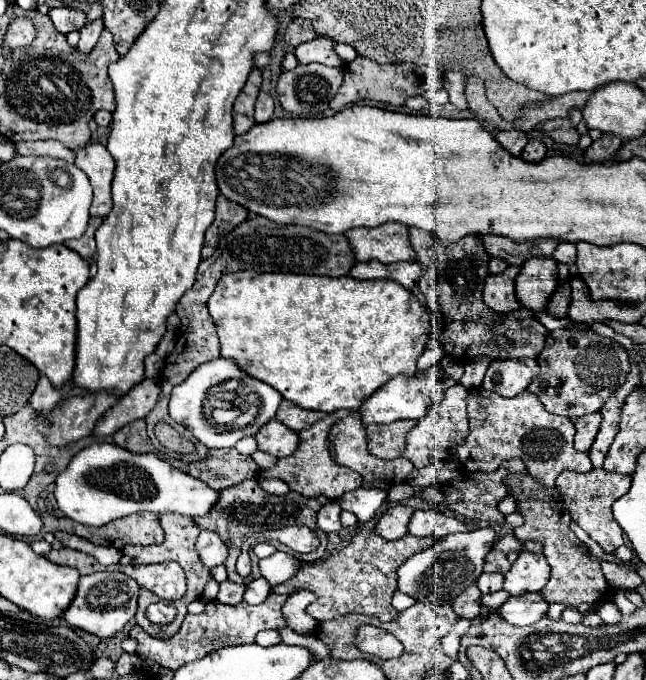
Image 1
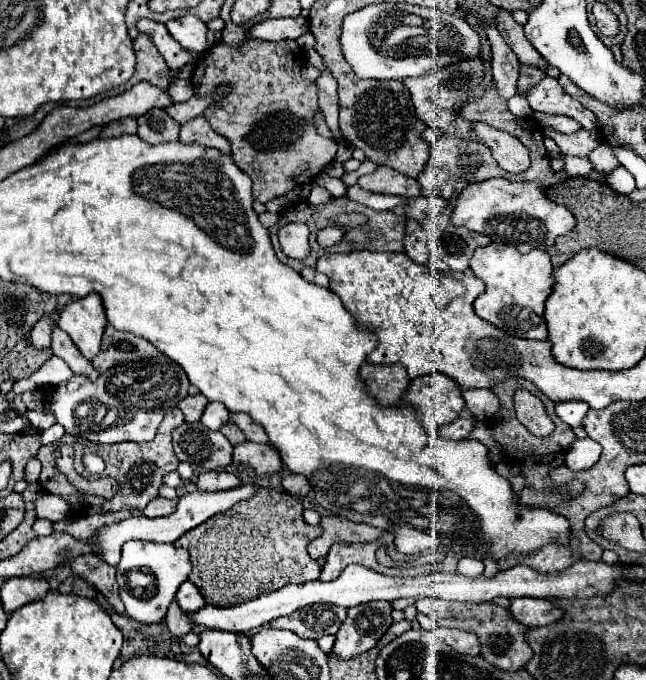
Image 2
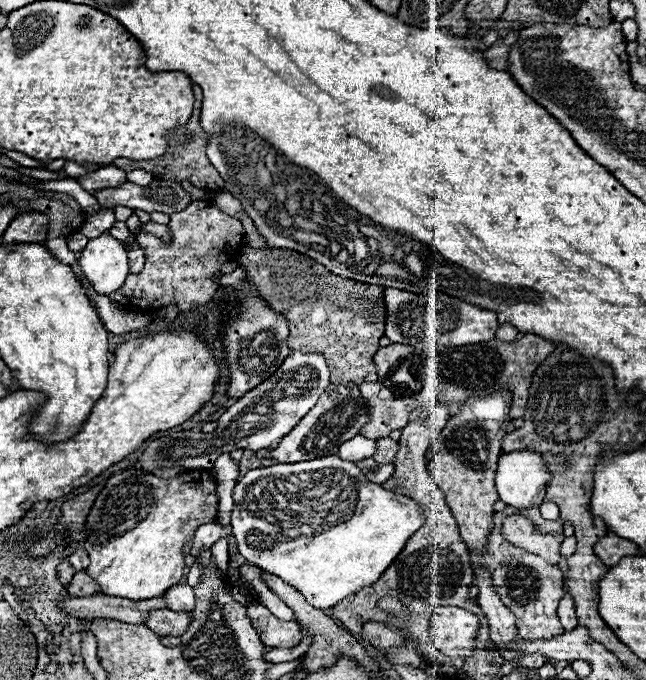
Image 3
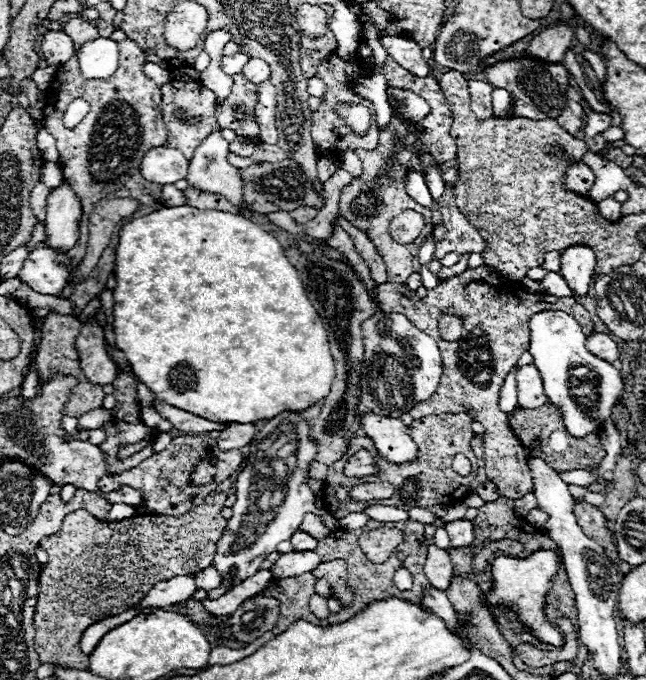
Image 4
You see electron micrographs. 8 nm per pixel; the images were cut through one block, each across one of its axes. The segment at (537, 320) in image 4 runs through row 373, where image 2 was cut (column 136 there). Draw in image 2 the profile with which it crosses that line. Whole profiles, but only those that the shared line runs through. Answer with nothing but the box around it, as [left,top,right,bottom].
[118,540,192,624]

